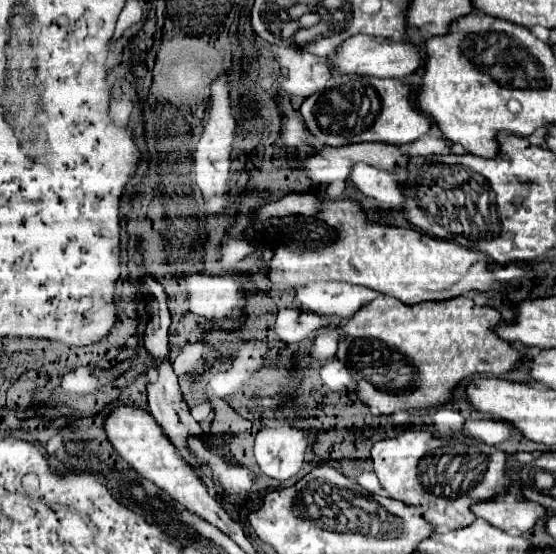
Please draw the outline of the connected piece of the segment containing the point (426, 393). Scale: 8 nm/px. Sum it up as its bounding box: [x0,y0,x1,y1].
[338,295,524,415]

